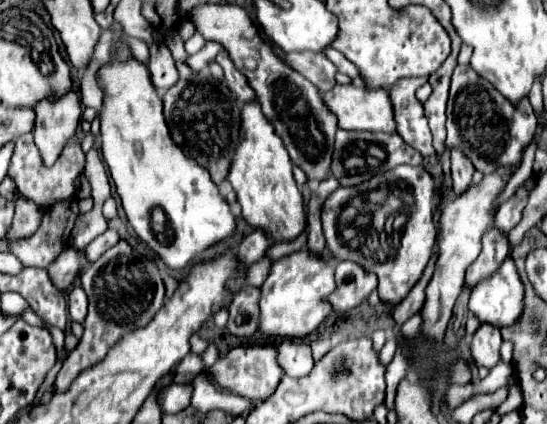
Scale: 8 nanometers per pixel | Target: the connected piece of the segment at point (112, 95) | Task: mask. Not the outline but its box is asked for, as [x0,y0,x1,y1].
[96,38,236,270]

